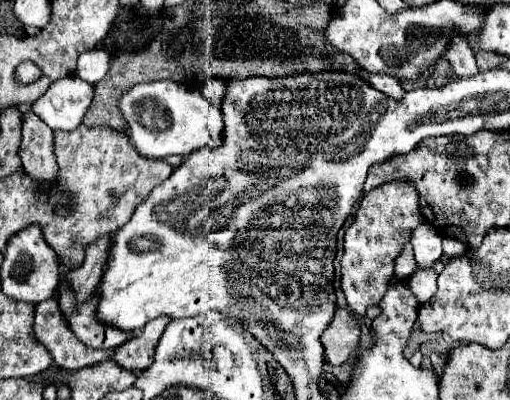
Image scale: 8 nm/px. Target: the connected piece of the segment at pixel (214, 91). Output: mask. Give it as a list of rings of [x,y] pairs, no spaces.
[[[211,79],[211,81],[207,81],[207,83],[201,87],[201,93],[203,93],[205,99],[211,101],[211,103],[219,101],[219,99],[223,97],[223,91],[225,91],[225,81],[223,81],[223,79]]]

